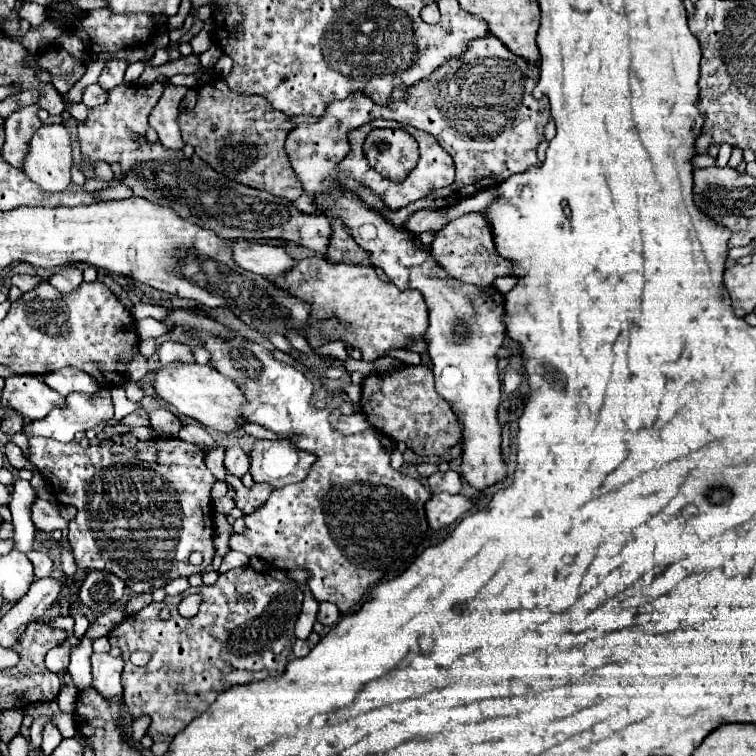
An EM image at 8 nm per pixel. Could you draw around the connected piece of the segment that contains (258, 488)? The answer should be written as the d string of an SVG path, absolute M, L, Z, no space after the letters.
M254 483L250 489L248 487L238 487L236 489L236 495L234 495L234 503L236 507L246 513L246 511L254 511L258 503L262 503L264 499L268 499L270 495L270 487L266 483Z

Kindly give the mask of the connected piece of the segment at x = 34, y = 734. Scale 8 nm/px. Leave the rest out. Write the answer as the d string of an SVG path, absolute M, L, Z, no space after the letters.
M36 719L30 727L30 745L32 747L40 747L42 743L42 727L44 727L44 721L42 719Z

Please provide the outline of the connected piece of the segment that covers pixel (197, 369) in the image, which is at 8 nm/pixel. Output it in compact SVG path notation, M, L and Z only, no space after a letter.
M176 361L176 363L164 365L158 371L152 371L152 375L154 375L152 387L156 395L162 401L166 401L176 413L192 417L202 425L218 431L232 431L244 421L244 417L240 415L240 403L244 401L244 397L240 395L240 389L210 365Z

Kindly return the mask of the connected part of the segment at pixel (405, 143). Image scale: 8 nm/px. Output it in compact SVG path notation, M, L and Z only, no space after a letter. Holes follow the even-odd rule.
M372 129L364 141L364 155L380 175L390 181L403 181L416 167L419 149L412 135L406 135L402 129ZM378 143L388 143L386 151L378 151Z

